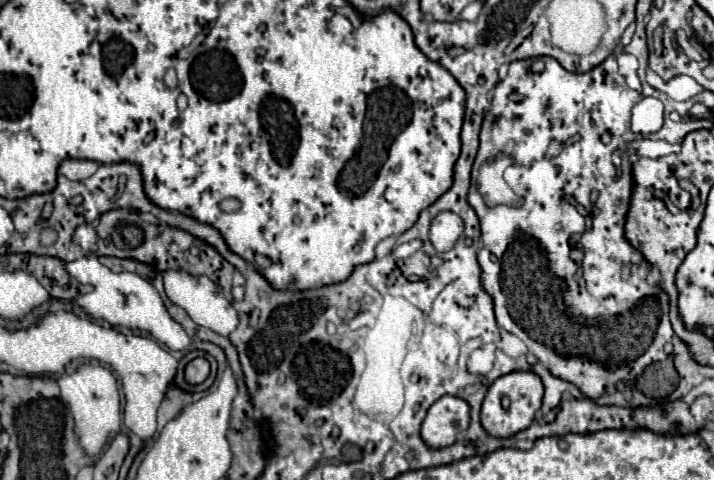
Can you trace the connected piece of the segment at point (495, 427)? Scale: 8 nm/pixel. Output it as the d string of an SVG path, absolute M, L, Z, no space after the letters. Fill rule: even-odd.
M512 372L512 374L500 376L486 392L482 412L480 412L480 422L484 430L494 438L514 436L516 432L528 428L528 424L532 424L534 414L540 410L542 396L544 396L544 386L534 372ZM502 398L510 400L508 410L502 408Z

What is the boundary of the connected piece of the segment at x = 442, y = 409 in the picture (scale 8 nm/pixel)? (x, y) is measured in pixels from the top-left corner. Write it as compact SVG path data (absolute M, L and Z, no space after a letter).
M442 396L436 400L424 422L422 422L422 440L428 448L444 448L456 442L456 436L464 432L470 424L470 406L456 396Z

